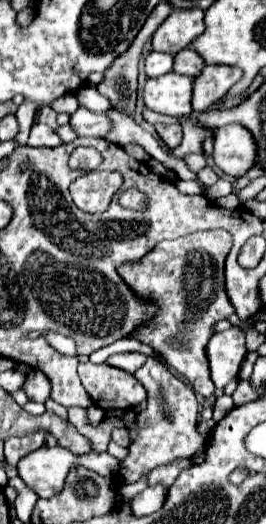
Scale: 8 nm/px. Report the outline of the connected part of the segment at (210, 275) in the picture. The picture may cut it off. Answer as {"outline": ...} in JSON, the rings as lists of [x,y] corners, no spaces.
{"outline":[[[198,231],[192,237],[162,241],[138,263],[120,267],[122,279],[126,279],[138,295],[154,297],[160,305],[160,313],[140,325],[132,337],[152,345],[202,397],[214,395],[216,389],[206,363],[206,343],[212,337],[212,327],[216,321],[234,313],[224,289],[224,259],[230,247],[232,235],[228,231]]]}

